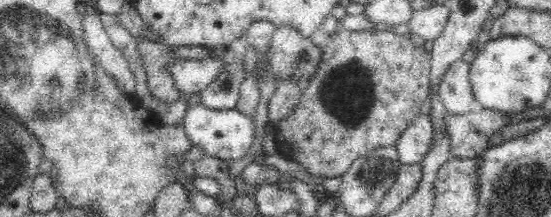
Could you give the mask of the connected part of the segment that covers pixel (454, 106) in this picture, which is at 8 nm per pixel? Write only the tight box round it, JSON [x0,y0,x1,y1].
[438,60,475,115]

